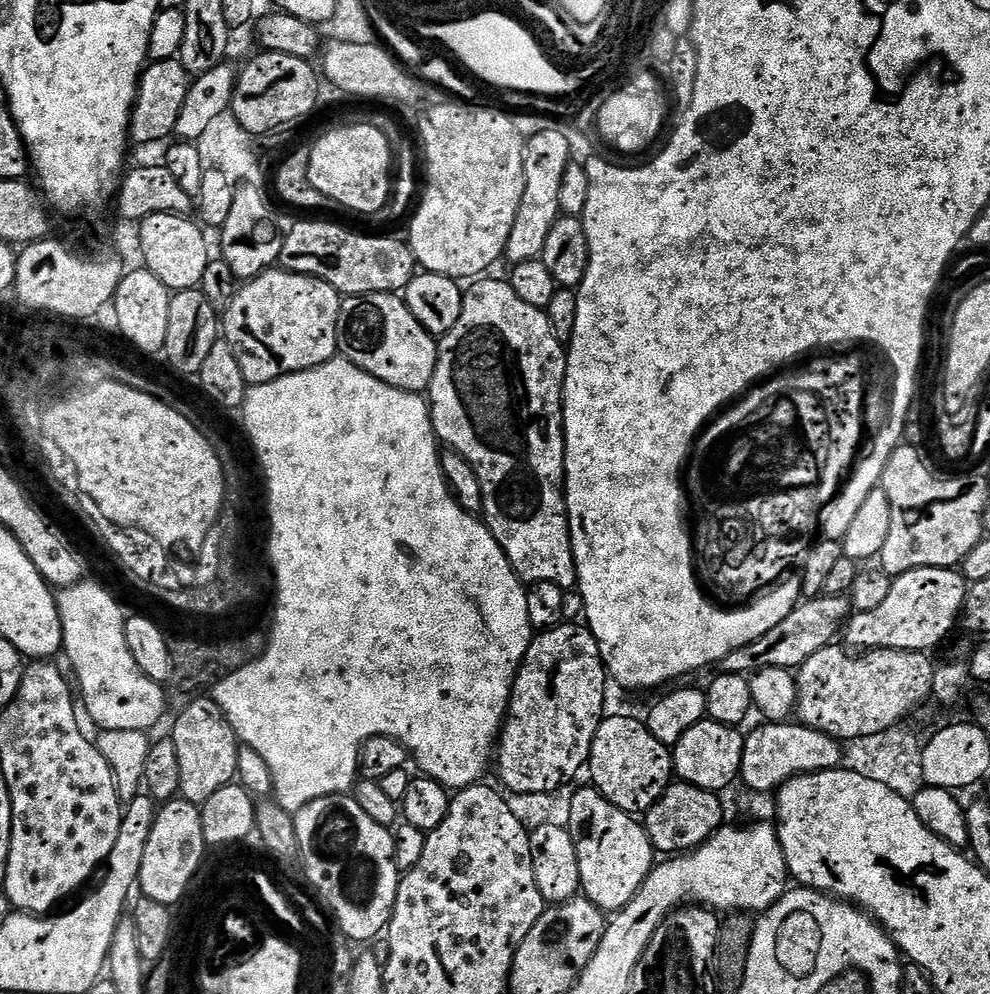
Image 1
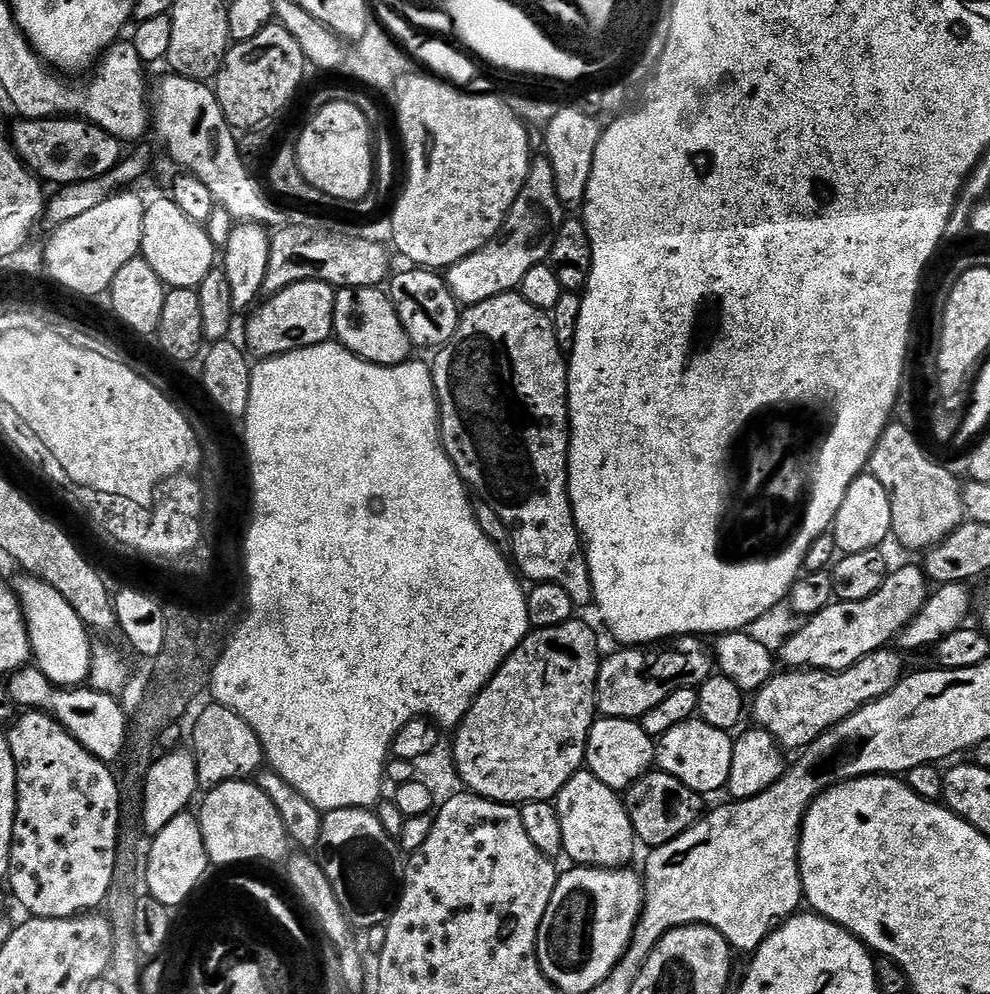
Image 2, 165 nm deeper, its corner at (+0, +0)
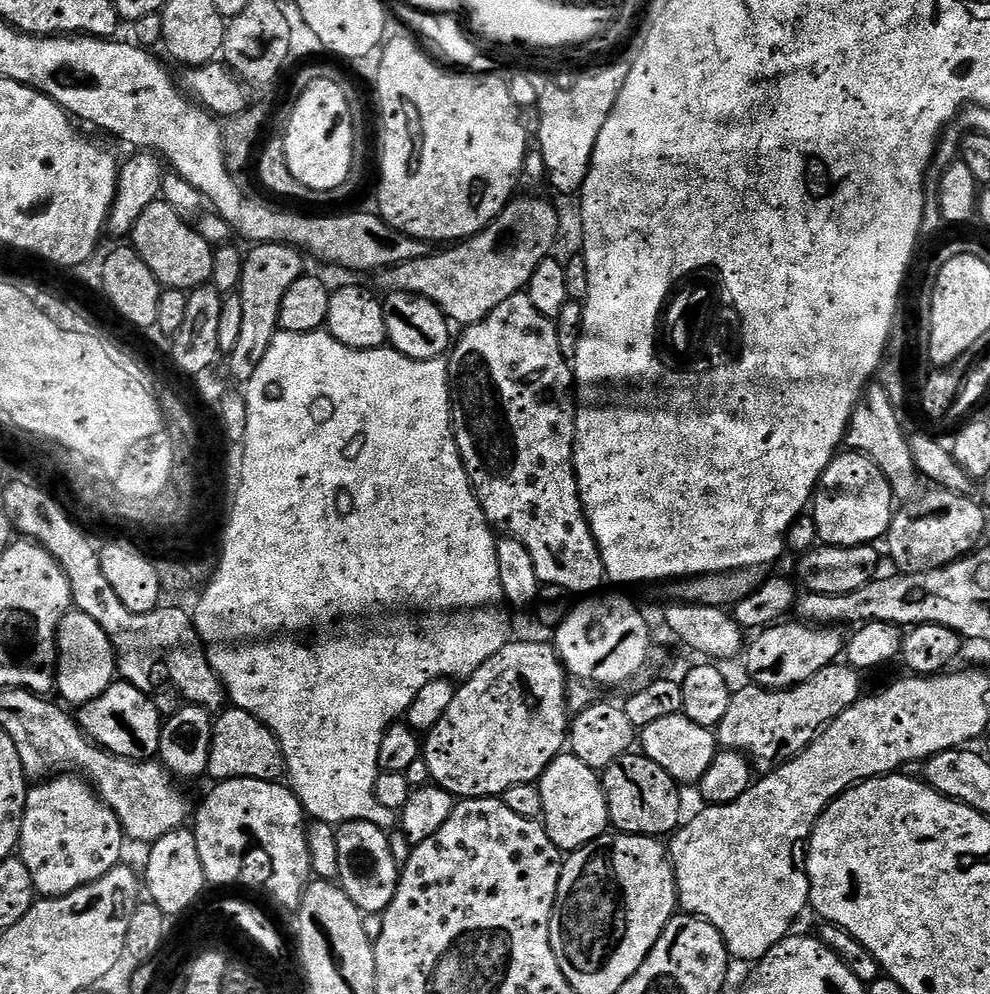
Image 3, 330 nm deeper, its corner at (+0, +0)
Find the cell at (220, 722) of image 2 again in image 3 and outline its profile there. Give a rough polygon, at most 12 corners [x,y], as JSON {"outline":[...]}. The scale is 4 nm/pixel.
{"outline":[[254,714],[215,717],[207,771],[213,781],[276,782],[278,738]]}

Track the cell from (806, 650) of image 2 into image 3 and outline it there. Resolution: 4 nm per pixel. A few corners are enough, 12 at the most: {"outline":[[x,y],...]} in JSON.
{"outline":[[777,622],[743,653],[757,688],[792,688],[837,663],[836,626]]}

